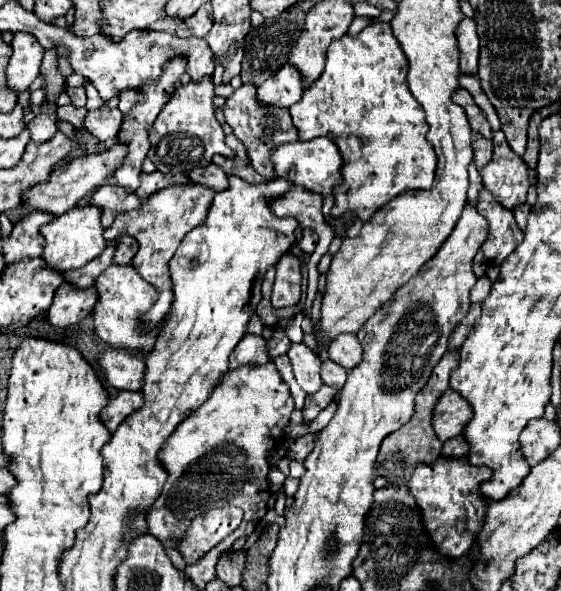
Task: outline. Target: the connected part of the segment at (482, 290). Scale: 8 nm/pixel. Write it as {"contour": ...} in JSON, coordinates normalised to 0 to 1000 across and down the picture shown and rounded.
{"contour":[[[857,467],[850,474],[850,481],[843,484],[843,491],[840,491],[840,511],[865,508],[872,501],[872,487],[875,487],[875,474],[868,467]]]}

